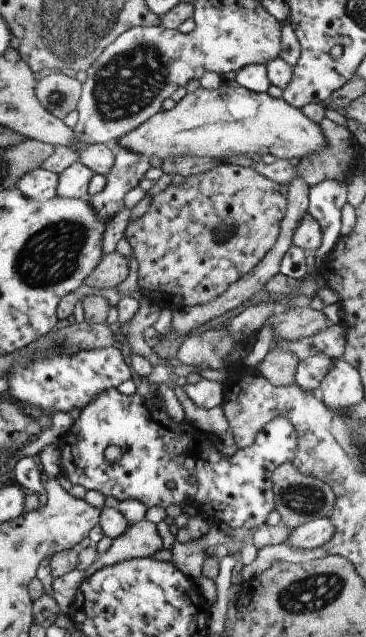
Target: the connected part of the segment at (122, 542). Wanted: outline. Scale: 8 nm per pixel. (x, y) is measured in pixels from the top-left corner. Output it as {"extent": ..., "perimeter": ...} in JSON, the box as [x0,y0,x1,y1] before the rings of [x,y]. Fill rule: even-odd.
{"extent":[87,519,164,579],"perimeter":[[[146,519],[131,524],[129,529],[113,542],[112,548],[88,568],[87,579],[96,571],[108,565],[115,565],[130,559],[153,557],[164,549],[164,541],[157,524]]]}

